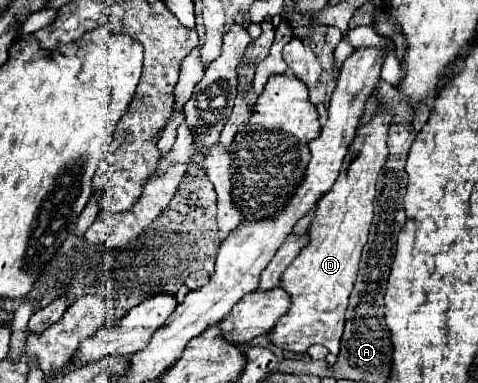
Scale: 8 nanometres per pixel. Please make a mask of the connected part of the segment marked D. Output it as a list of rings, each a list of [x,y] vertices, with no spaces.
[[[383,109],[371,121],[357,129],[353,143],[343,159],[341,173],[335,185],[321,197],[317,213],[311,221],[311,243],[287,267],[281,277],[281,287],[291,295],[291,307],[271,331],[271,343],[293,353],[305,353],[309,345],[321,343],[329,353],[339,355],[345,309],[349,293],[357,277],[361,251],[367,243],[369,225],[373,219],[373,197],[379,171],[387,159],[387,125],[391,117]]]

